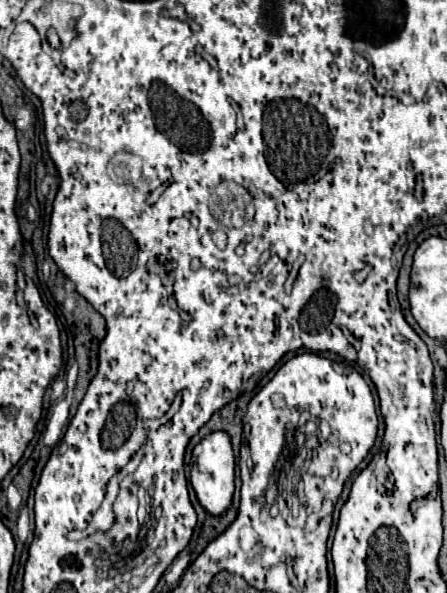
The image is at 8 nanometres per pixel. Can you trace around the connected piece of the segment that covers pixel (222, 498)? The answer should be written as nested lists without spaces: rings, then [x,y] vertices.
[[[213,432],[207,438],[203,438],[191,454],[191,472],[189,472],[191,486],[195,490],[195,496],[199,504],[205,508],[211,516],[221,516],[233,500],[235,492],[235,456],[231,448],[231,440],[225,432]]]

